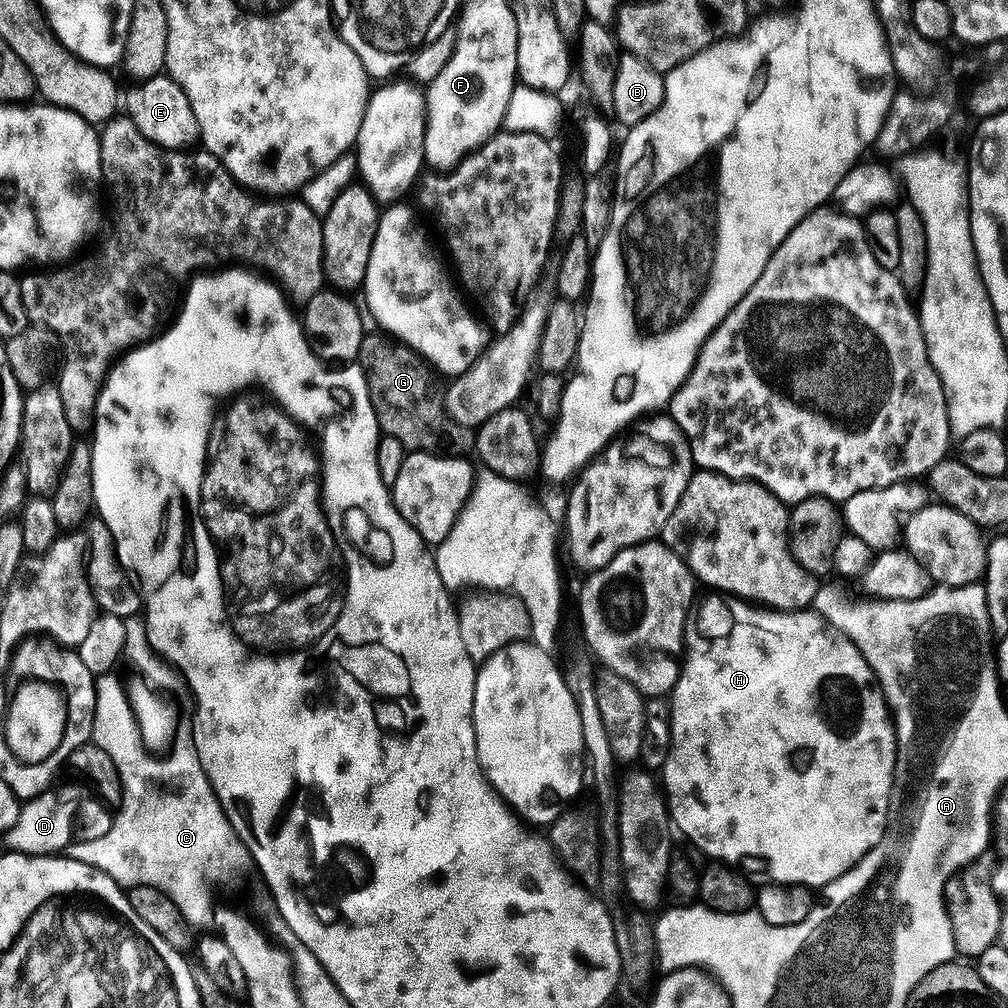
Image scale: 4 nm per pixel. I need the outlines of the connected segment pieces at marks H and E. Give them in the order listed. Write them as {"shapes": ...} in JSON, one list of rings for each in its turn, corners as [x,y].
{"shapes":[[[[708,595],[712,596],[695,605],[696,617],[693,620],[691,617],[684,625],[680,676],[666,704],[672,741],[662,769],[662,791],[671,823],[675,831],[677,828],[698,851],[712,856],[708,858],[713,861],[739,866],[748,874],[761,872],[774,884],[805,884],[813,890],[823,889],[824,885],[846,874],[846,870],[850,870],[868,851],[878,846],[888,825],[888,799],[892,796],[892,779],[896,769],[896,729],[888,702],[858,646],[833,628],[819,612],[778,612],[767,606],[757,606],[744,598]]],[[[161,74],[131,86],[133,88],[122,96],[123,111],[132,119],[134,126],[138,126],[138,130],[150,138],[150,142],[163,148],[188,150],[199,141],[200,127],[198,118],[194,118],[194,106],[190,106],[190,98],[186,98],[182,86],[178,86],[171,76]]]]}

